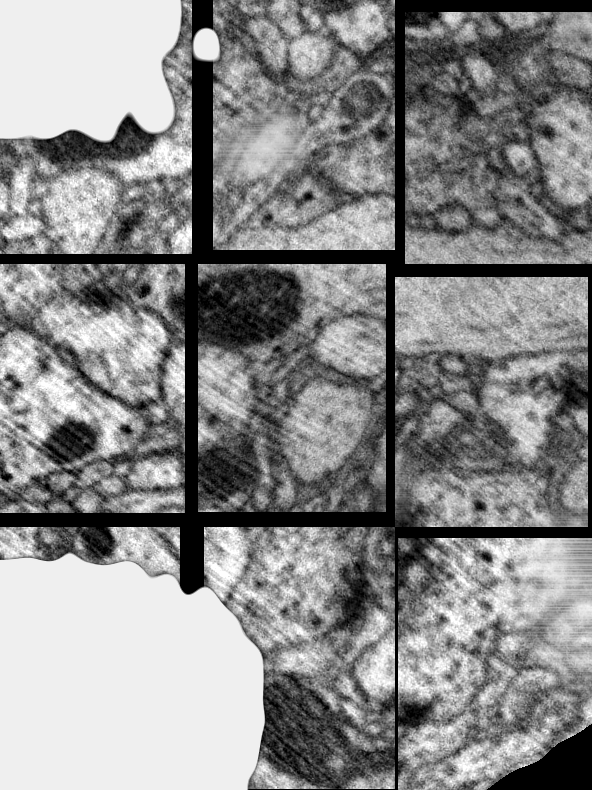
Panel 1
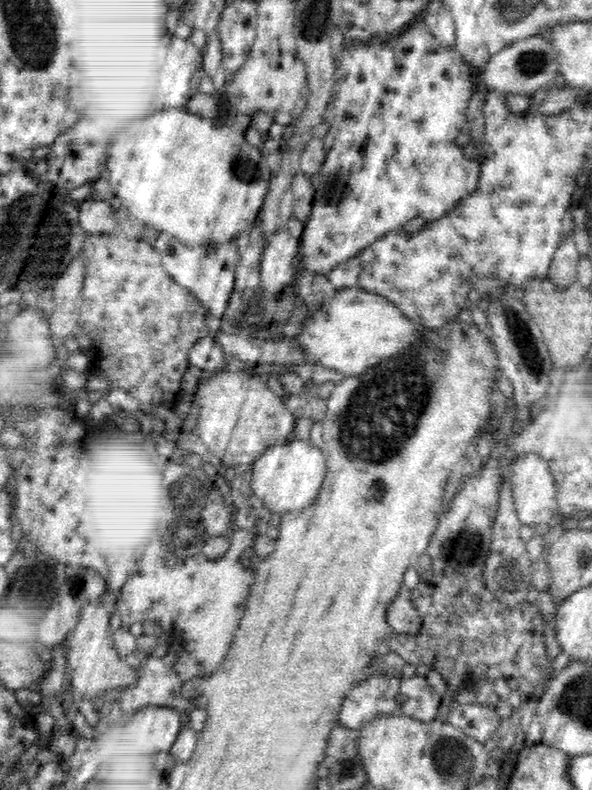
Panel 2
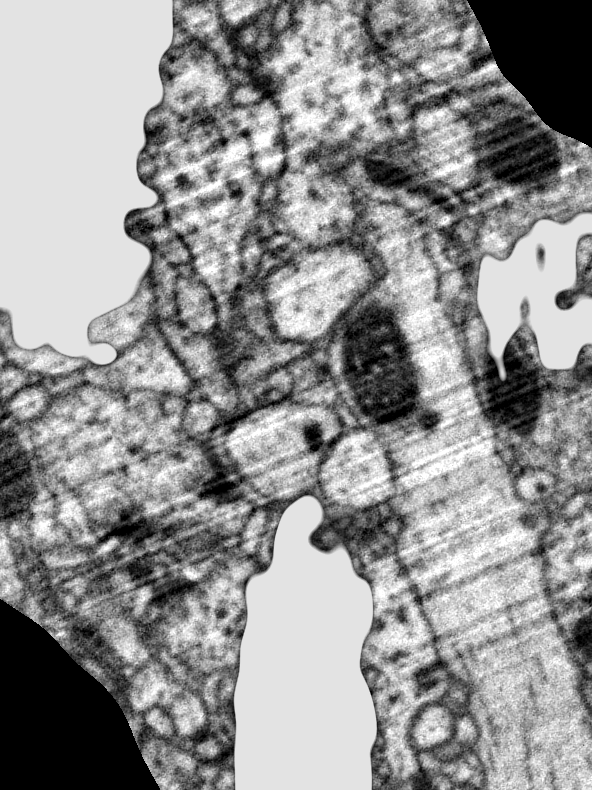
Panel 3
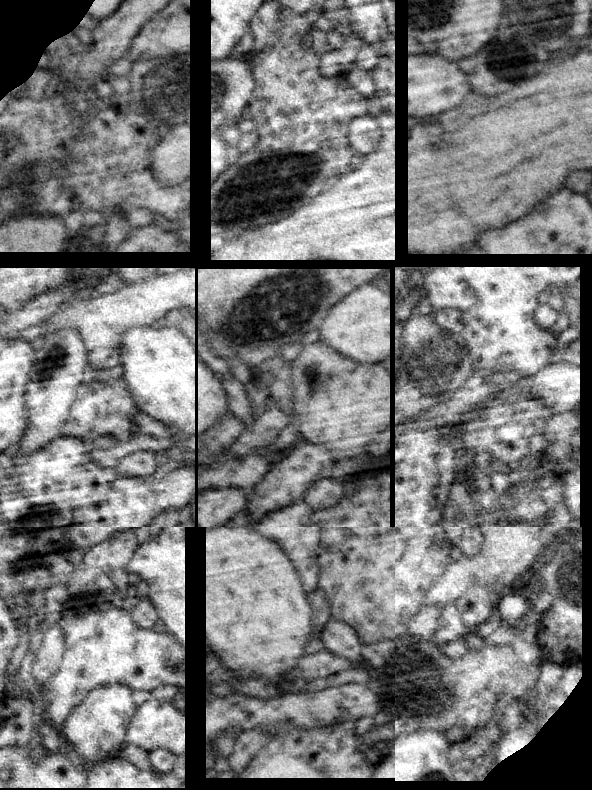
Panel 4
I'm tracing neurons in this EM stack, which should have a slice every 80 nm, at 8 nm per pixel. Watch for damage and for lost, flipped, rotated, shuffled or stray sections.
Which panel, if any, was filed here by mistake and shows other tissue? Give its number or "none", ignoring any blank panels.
none

